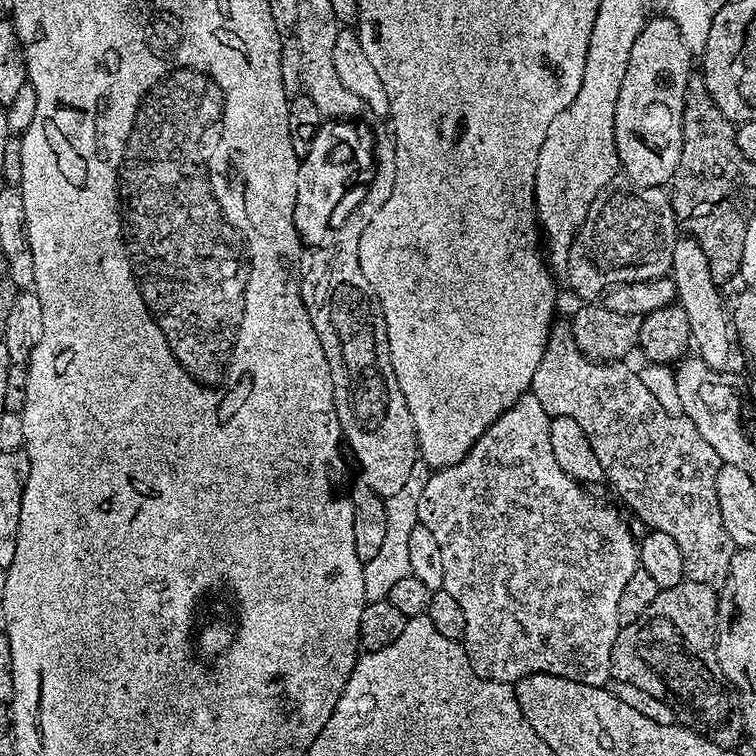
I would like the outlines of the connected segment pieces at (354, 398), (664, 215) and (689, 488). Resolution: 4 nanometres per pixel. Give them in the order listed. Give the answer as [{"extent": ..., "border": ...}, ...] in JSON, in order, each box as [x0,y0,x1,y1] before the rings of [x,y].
[{"extent":[300,134,418,498],"border":[[[385,134],[375,141],[374,171],[363,189],[364,197],[345,218],[344,225],[331,233],[327,243],[311,253],[312,265],[309,268],[307,265],[300,285],[310,322],[314,322],[314,334],[318,334],[322,354],[326,354],[330,366],[343,443],[360,467],[359,479],[381,498],[402,490],[414,474],[412,467],[418,464],[414,420],[410,418],[402,390],[398,390],[394,366],[390,366],[384,315],[370,282],[366,282],[366,274],[362,274],[362,266],[358,266],[358,238],[365,222],[390,198],[395,173],[396,141]]]},{"extent":[566,188,678,302],"border":[[[603,188],[594,198],[588,221],[580,228],[579,237],[572,243],[568,255],[566,279],[584,302],[603,297],[617,284],[628,284],[632,280],[659,280],[672,270],[674,246],[678,239],[678,221],[669,193],[664,188],[615,188]]]},{"extent":[530,319,738,586],"border":[[[557,319],[553,323],[552,332],[548,336],[548,341],[544,347],[542,362],[538,362],[538,370],[534,370],[534,378],[532,379],[530,391],[534,394],[534,398],[538,398],[538,402],[542,402],[542,410],[546,410],[548,416],[570,418],[573,424],[582,426],[582,430],[586,430],[586,438],[594,450],[594,458],[598,460],[604,471],[603,479],[605,481],[609,480],[612,483],[613,490],[620,495],[621,501],[619,500],[619,503],[625,509],[628,507],[645,524],[643,526],[645,529],[667,534],[677,544],[678,551],[682,553],[682,566],[684,567],[684,575],[687,579],[716,586],[726,578],[726,574],[730,570],[730,558],[736,553],[738,545],[730,538],[730,534],[722,522],[722,510],[718,510],[718,470],[721,465],[720,458],[714,452],[713,447],[698,434],[697,427],[687,417],[683,414],[675,416],[666,410],[662,410],[662,405],[656,401],[654,394],[650,394],[650,390],[646,390],[646,386],[642,386],[642,378],[635,367],[632,369],[628,365],[628,362],[601,362],[586,358],[578,350],[578,346],[574,342],[571,323],[567,319]]]}]

